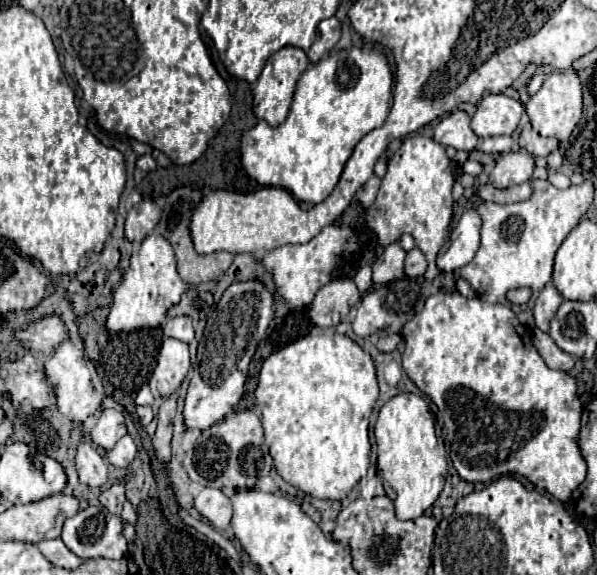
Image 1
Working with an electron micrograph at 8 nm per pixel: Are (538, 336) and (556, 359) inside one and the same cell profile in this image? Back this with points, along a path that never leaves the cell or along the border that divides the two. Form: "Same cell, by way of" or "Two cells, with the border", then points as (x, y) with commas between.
Same cell, by way of (547, 350)

